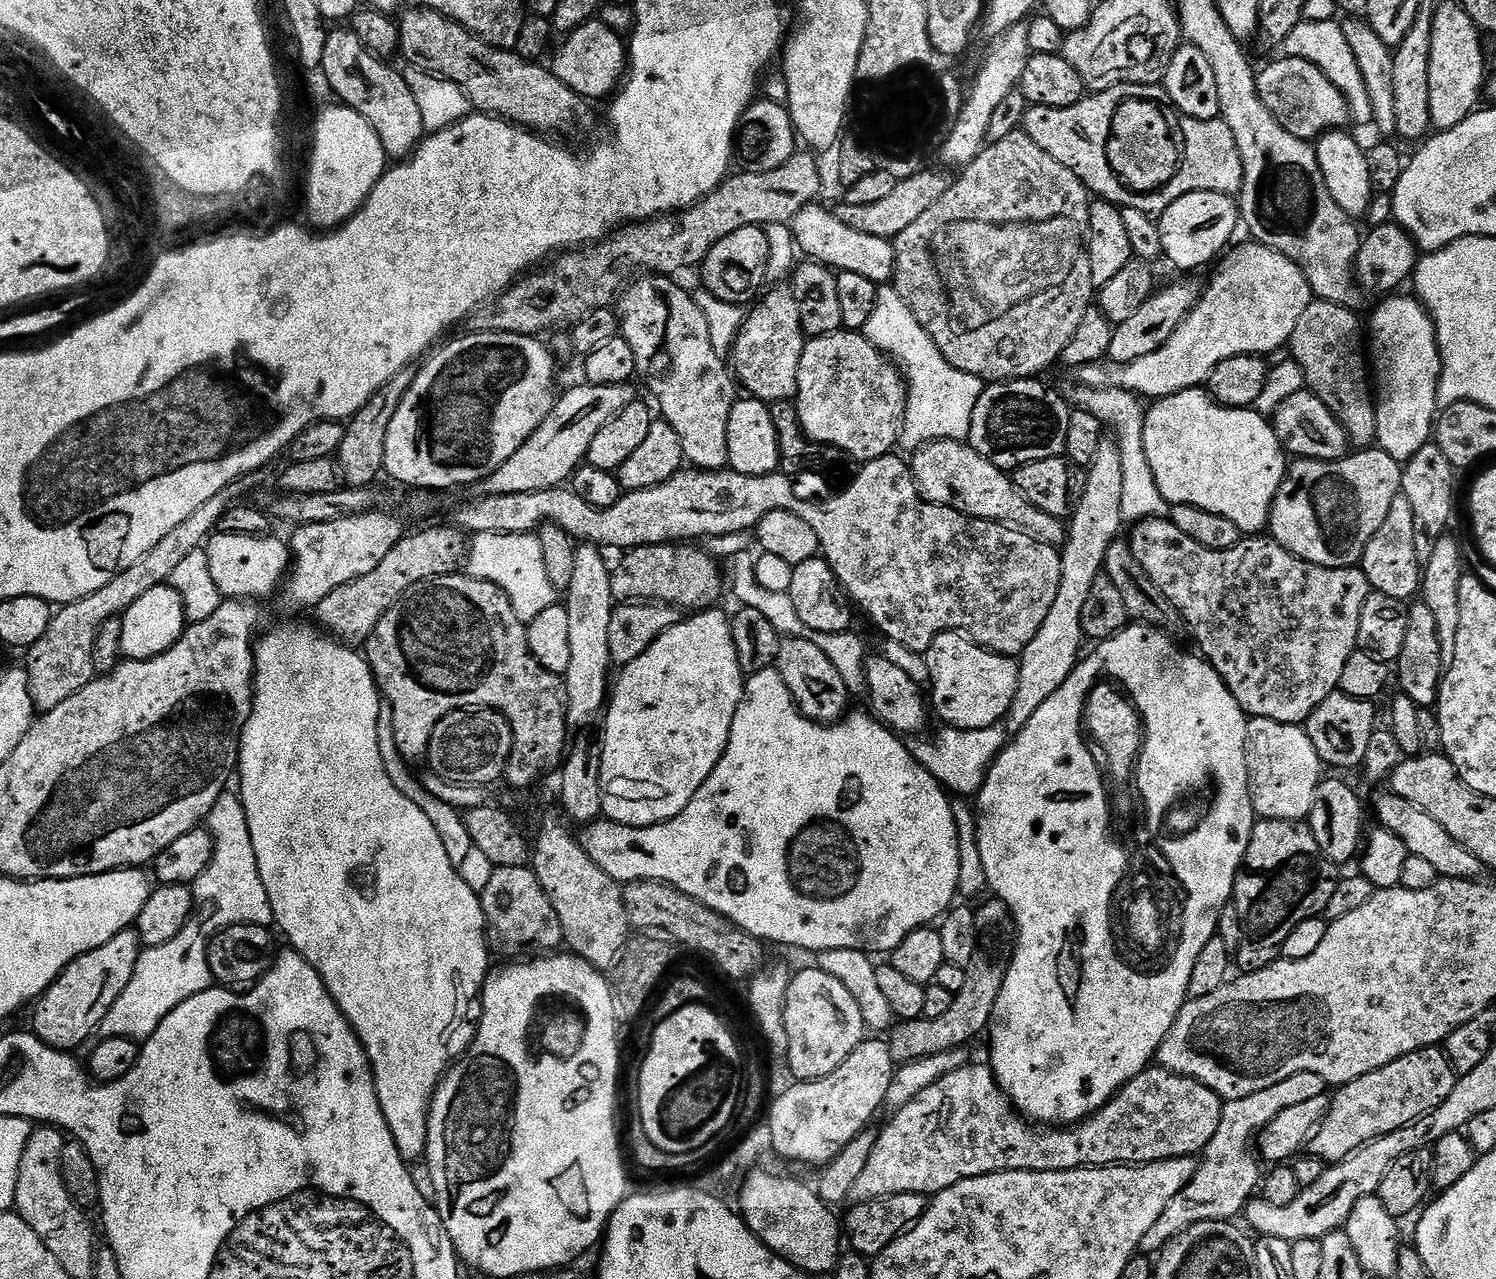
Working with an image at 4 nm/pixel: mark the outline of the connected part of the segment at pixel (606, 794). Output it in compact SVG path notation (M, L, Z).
M700 610L689 615L692 616L689 620L688 617L681 619L679 624L666 629L646 650L646 654L634 658L634 662L623 665L621 672L624 673L617 680L615 677L614 687L611 689L610 699L606 704L608 717L604 720L604 748L599 749L603 815L614 821L615 824L645 828L661 824L678 814L682 814L682 810L686 810L690 798L694 798L694 794L698 794L702 782L706 782L706 778L710 778L714 766L718 766L718 762L726 750L730 738L730 726L734 722L734 714L744 697L746 673L742 670L742 666L738 666L738 654L734 650L734 638L732 637L729 617L727 615L724 617L722 613L716 611L720 610Z

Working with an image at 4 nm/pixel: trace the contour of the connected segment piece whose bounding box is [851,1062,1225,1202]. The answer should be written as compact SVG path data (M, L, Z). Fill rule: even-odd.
M969 1062L963 1064L958 1070L946 1074L946 1078L938 1078L938 1082L934 1082L934 1086L926 1086L926 1090L922 1090L922 1094L918 1094L918 1098L914 1098L914 1102L906 1102L906 1106L895 1109L891 1113L892 1121L884 1129L879 1129L876 1145L873 1152L870 1153L870 1159L867 1160L862 1174L856 1179L851 1199L855 1202L866 1202L867 1200L886 1198L894 1194L922 1194L931 1198L937 1192L946 1190L966 1178L974 1178L982 1174L994 1174L995 1172L1013 1172L1014 1170L1065 1172L1075 1168L1110 1168L1113 1164L1135 1166L1138 1164L1149 1164L1150 1162L1162 1162L1170 1158L1182 1158L1183 1156L1195 1157L1197 1154L1203 1153L1204 1147L1211 1142L1214 1134L1218 1134L1218 1122L1222 1118L1224 1106L1225 1101L1221 1100L1218 1094L1214 1094L1214 1090L1210 1090L1210 1086L1202 1086L1202 1082L1198 1082L1194 1078L1167 1072L1166 1069L1159 1066L1149 1066L1145 1068L1142 1074L1138 1074L1128 1083L1126 1087L1120 1089L1112 1099L1107 1100L1087 1120L1082 1120L1079 1124L1071 1126L1033 1126L1012 1107L1011 1100L1001 1090L1000 1083L996 1081L996 1076L992 1073L991 1067L987 1063L975 1064L975 1062Z

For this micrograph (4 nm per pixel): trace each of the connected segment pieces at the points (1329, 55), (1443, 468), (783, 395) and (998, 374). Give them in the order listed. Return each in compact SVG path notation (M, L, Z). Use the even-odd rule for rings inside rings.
M1304 20L1297 28L1290 30L1282 45L1282 52L1283 55L1302 58L1318 66L1318 70L1322 70L1322 74L1326 74L1326 78L1330 78L1330 82L1338 86L1338 90L1348 103L1348 115L1353 125L1356 123L1360 128L1370 129L1375 125L1374 110L1370 94L1366 90L1366 82L1362 78L1362 70L1358 66L1358 60L1354 58L1354 52L1350 50L1350 43L1347 42L1341 25L1336 20L1326 22Z
M1434 442L1422 446L1418 454L1406 461L1403 469L1400 490L1406 502L1410 502L1410 510L1414 510L1414 550L1418 554L1418 562L1423 566L1430 562L1430 554L1434 554L1433 538L1439 538L1449 531L1448 523L1456 508L1457 473L1450 458L1446 458L1446 454L1442 454L1442 450Z
M769 287L755 301L751 311L745 315L744 324L732 346L731 371L739 387L748 391L745 393L749 397L762 400L769 406L779 400L792 400L798 390L798 366L802 362L806 337L798 318L798 302L794 302L791 287Z
M1080 272L1073 274L1071 279L1068 280L1070 288L1062 292L1065 300L1051 295L1048 298L1041 296L1039 300L1033 300L1031 303L1023 302L1020 308L991 320L986 326L982 327L982 330L977 329L968 332L964 329L960 304L954 305L956 298L946 298L947 307L954 318L944 318L944 326L938 326L938 318L937 320L922 318L922 322L926 320L926 324L930 324L926 334L930 334L932 341L938 346L938 350L942 350L946 362L950 362L950 366L954 366L966 374L974 374L979 380L985 382L1036 378L1041 375L1039 372L1046 371L1052 363L1055 365L1059 361L1062 350L1066 350L1066 342L1070 342L1070 338L1074 338L1074 330L1078 330L1078 326L1082 322L1082 314L1086 314L1086 310L1093 307L1094 292L1089 284L1090 281L1087 275Z

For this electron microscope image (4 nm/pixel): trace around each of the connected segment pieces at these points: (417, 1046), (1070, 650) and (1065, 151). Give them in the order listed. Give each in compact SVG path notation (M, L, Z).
M316 626L309 632L304 628L296 628L293 632L266 632L254 644L256 674L252 682L252 713L240 734L238 761L238 795L246 810L246 826L250 826L250 842L254 842L262 886L266 886L266 898L270 898L275 927L284 931L285 938L292 943L289 944L291 951L297 952L306 962L310 962L310 966L314 966L314 970L318 970L326 990L330 990L334 1002L362 1042L368 1061L372 1064L378 1102L394 1134L398 1154L404 1161L413 1162L427 1153L428 1102L450 1064L448 1044L444 1039L452 1023L459 1018L460 1007L467 1000L475 1001L481 995L484 979L490 971L484 911L478 893L462 880L458 868L451 864L433 823L386 776L377 741L377 721L382 697L367 659L361 653L359 656L355 647L337 640Z
M1105 438L1094 462L1086 469L1082 498L1072 511L1066 528L1066 539L1060 552L1060 585L1058 594L1054 594L1054 606L1050 606L1046 622L1038 626L1038 634L1030 638L1030 646L1026 646L1026 650L1018 657L1018 690L1014 690L1014 702L1002 721L1003 727L1009 728L1009 733L1021 732L1026 722L1034 718L1038 706L1042 706L1042 702L1046 702L1054 690L1064 685L1068 675L1080 663L1080 647L1086 644L1082 630L1082 609L1086 607L1090 586L1094 586L1094 582L1102 575L1106 550L1110 550L1110 546L1121 535L1120 527L1124 523L1120 449L1111 439Z
M1119 84L1105 92L1085 95L1084 99L1078 101L1074 106L1066 106L1065 108L1029 107L1027 114L1024 116L1022 130L1035 144L1042 146L1042 150L1046 150L1046 154L1050 154L1050 158L1057 160L1062 167L1069 168L1085 184L1093 197L1108 200L1119 209L1133 208L1134 210L1142 210L1147 216L1156 218L1159 217L1160 213L1165 212L1171 204L1178 202L1178 198L1182 198L1191 192L1239 193L1244 181L1244 167L1242 166L1242 158L1238 154L1238 144L1234 142L1234 134L1230 130L1230 126L1226 126L1226 122L1222 118L1195 120L1189 116L1186 117L1186 126L1184 128L1186 128L1188 146L1192 146L1192 160L1196 156L1196 174L1190 174L1190 186L1180 188L1180 180L1178 180L1178 188L1172 184L1172 188L1164 190L1162 194L1150 196L1150 198L1130 198L1128 192L1120 190L1118 182L1114 182L1114 178L1112 178L1112 174L1108 170L1108 164L1104 160L1104 142L1106 142L1106 134L1108 134L1108 126L1110 126L1110 118L1108 116L1112 114L1120 94L1122 94L1122 98L1132 94L1132 84Z

